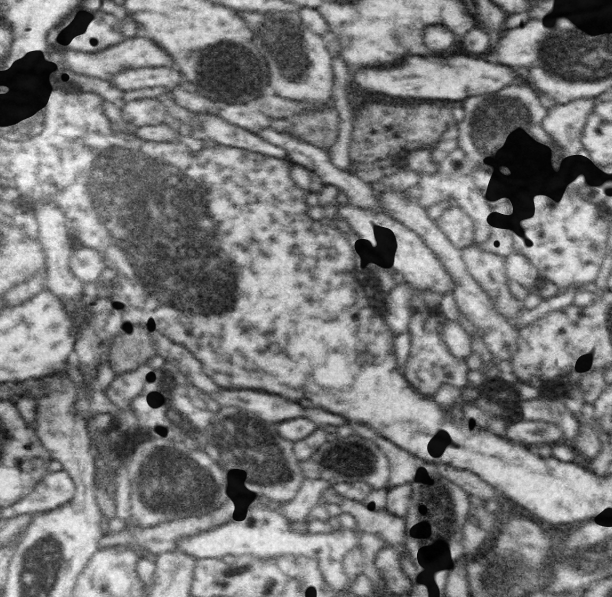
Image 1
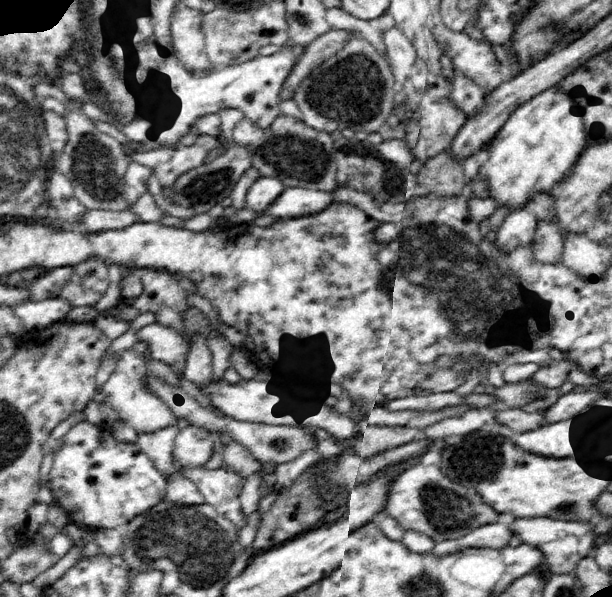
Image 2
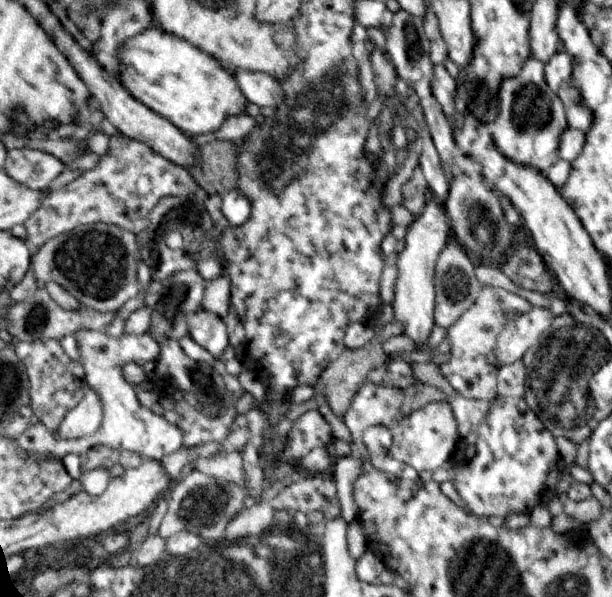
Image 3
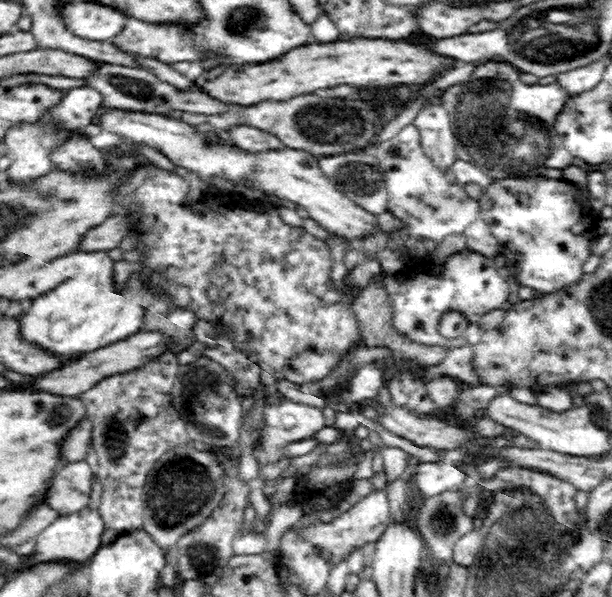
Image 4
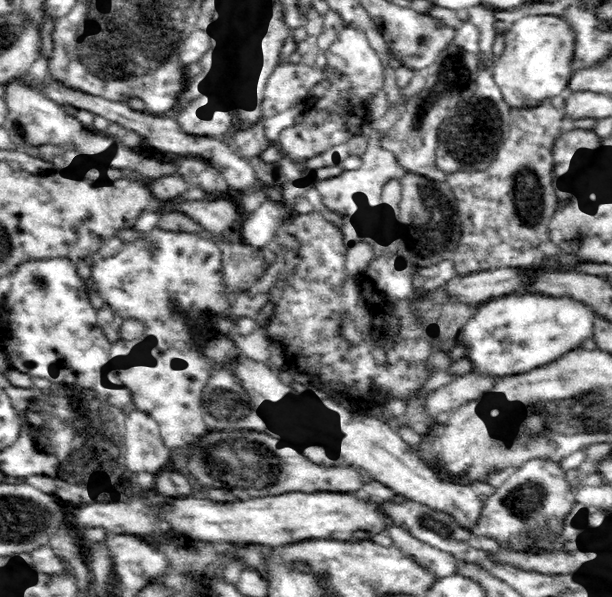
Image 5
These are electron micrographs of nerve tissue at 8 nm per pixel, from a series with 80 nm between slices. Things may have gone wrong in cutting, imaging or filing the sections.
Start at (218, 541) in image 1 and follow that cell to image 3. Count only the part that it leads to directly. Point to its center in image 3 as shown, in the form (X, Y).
(127, 425)

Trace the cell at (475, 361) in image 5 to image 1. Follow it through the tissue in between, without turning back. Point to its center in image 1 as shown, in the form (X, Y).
(33, 340)

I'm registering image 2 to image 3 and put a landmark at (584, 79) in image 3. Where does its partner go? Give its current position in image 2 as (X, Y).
(480, 567)

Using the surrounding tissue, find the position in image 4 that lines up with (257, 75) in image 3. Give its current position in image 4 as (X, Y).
(81, 239)

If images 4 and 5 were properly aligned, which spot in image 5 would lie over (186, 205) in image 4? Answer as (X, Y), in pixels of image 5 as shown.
(399, 400)

